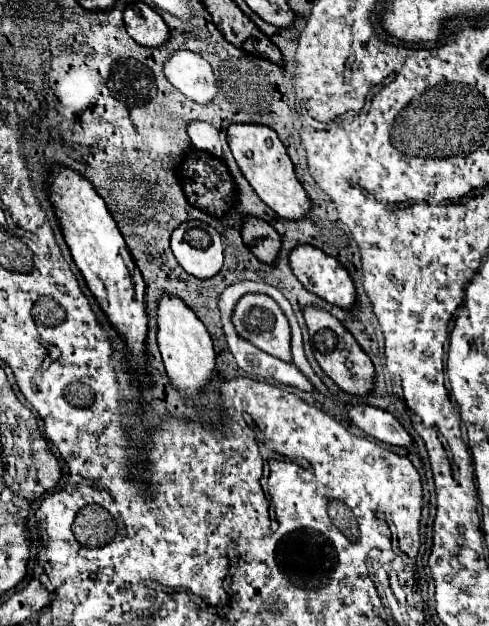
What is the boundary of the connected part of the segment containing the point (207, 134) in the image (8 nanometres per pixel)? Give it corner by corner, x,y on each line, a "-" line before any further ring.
190,123
188,135
192,139
192,145
200,151
208,151
210,155
222,159
222,145
220,145
220,133
210,123

